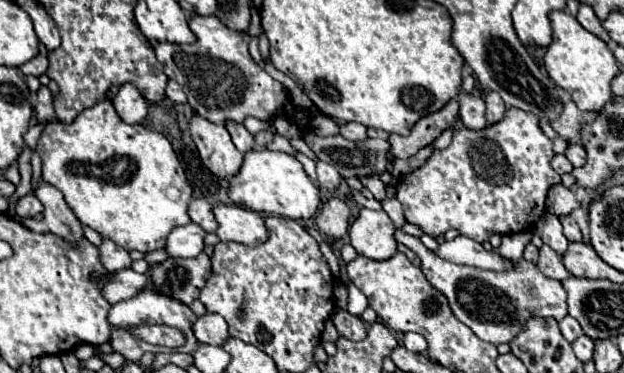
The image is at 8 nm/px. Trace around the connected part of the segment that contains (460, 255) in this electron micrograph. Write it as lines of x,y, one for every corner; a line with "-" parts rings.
457,236
451,242
439,244
439,248
435,250
435,254
439,258
443,258
443,260
453,262
453,264
467,264
467,266
485,268
485,270
509,268
509,264
505,264
503,256
487,252
479,242
469,240
465,236

